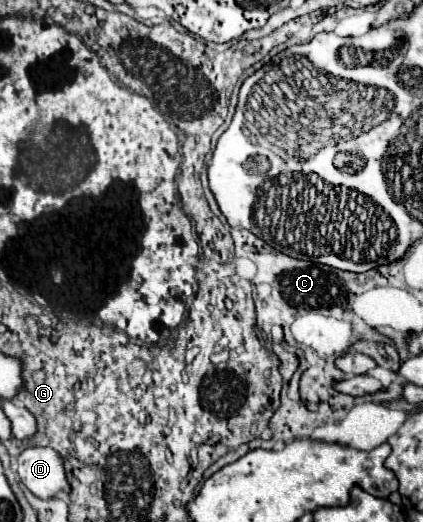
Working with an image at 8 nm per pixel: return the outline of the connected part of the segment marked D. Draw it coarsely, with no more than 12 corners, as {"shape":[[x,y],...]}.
{"shape":[[50,447],[18,455],[20,481],[40,499],[68,493]]}

